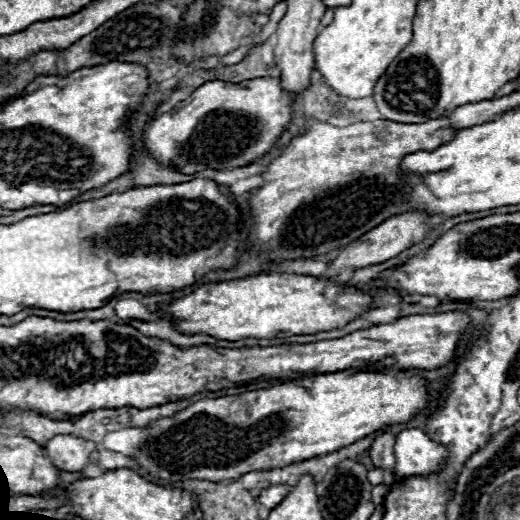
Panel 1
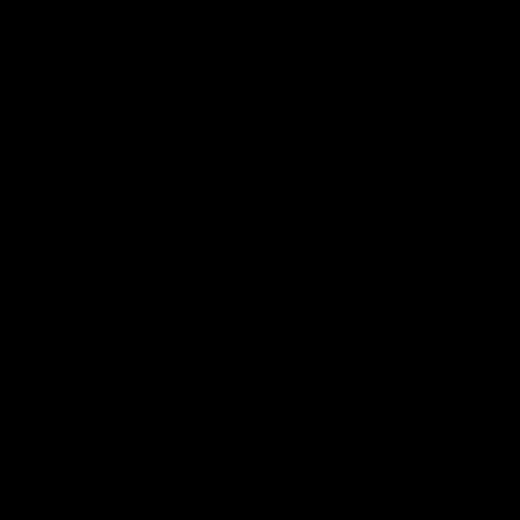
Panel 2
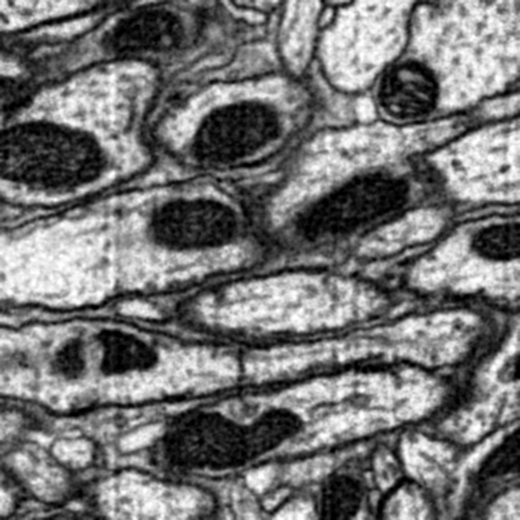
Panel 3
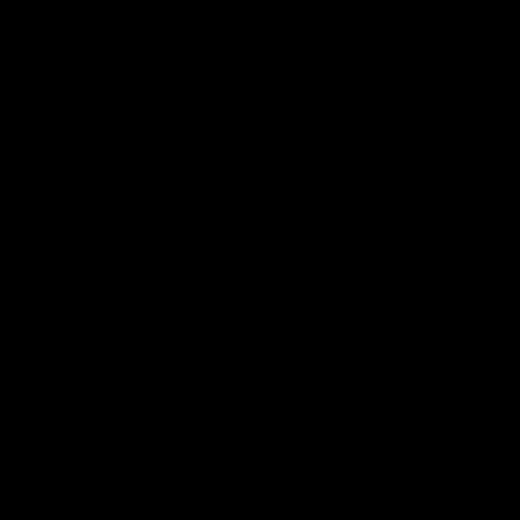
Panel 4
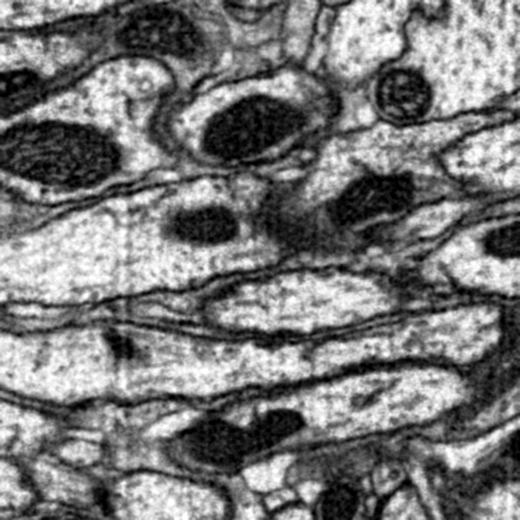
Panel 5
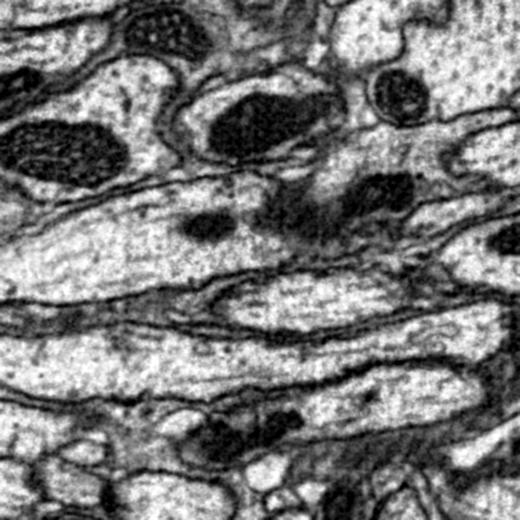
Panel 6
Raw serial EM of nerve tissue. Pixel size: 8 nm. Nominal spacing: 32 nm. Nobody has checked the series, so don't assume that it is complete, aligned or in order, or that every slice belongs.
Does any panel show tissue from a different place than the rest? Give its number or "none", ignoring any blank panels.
none

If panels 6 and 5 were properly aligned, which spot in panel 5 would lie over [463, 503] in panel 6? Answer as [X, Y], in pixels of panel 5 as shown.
[463, 503]

